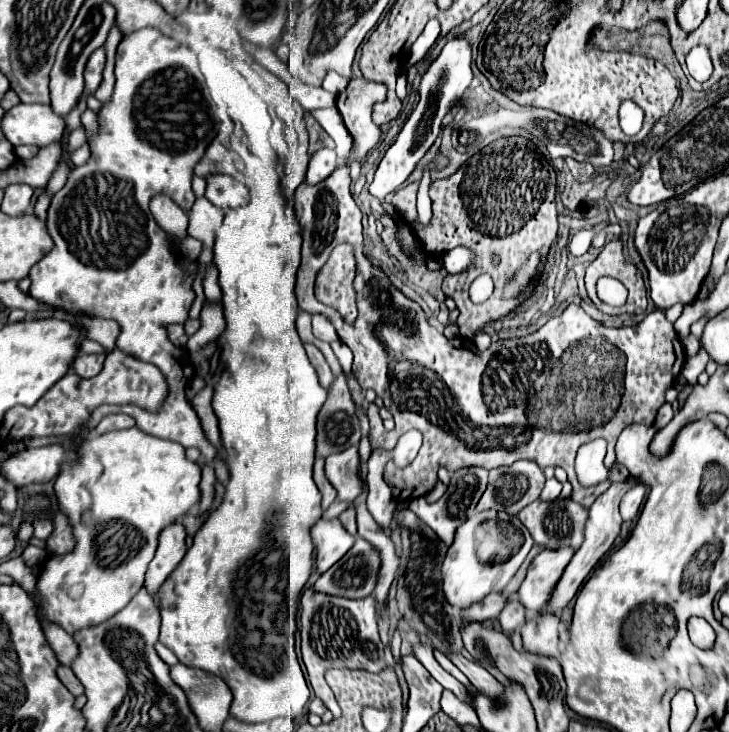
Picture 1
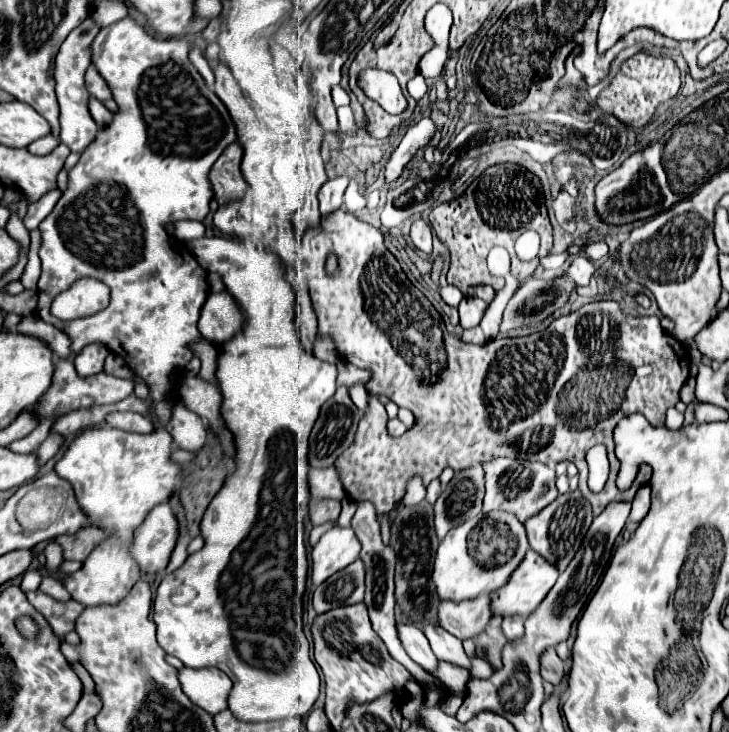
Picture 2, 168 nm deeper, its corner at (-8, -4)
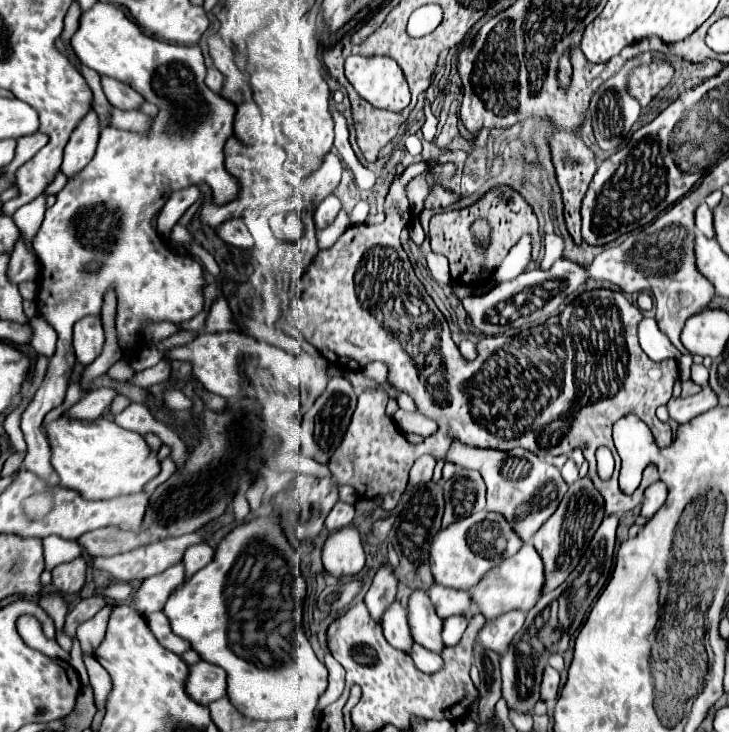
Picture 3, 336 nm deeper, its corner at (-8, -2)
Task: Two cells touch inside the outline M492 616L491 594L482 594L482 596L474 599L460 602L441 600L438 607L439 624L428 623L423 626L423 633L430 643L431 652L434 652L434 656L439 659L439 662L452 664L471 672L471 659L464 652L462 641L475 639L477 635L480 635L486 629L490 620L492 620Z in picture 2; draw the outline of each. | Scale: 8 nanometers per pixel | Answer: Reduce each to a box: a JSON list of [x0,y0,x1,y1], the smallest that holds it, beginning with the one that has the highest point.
[[439,594,492,641],[423,623,472,671]]

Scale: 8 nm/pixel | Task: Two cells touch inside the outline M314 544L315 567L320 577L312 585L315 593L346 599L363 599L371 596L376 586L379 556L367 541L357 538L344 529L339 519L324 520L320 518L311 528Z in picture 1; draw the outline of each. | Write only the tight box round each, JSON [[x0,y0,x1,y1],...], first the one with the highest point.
[[311,518,356,573],[312,537,378,599]]

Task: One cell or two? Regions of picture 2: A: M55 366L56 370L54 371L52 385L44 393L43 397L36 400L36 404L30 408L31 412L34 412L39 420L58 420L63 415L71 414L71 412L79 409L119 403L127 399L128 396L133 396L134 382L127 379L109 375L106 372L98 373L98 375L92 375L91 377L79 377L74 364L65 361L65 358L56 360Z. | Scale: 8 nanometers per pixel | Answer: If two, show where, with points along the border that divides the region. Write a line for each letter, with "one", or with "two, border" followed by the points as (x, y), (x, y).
A: one

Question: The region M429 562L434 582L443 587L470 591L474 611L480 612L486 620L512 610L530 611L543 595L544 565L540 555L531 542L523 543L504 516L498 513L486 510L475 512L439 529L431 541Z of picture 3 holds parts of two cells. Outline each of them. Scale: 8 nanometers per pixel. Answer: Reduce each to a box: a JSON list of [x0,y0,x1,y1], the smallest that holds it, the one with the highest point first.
[[429,510,523,591],[471,542,544,620]]

